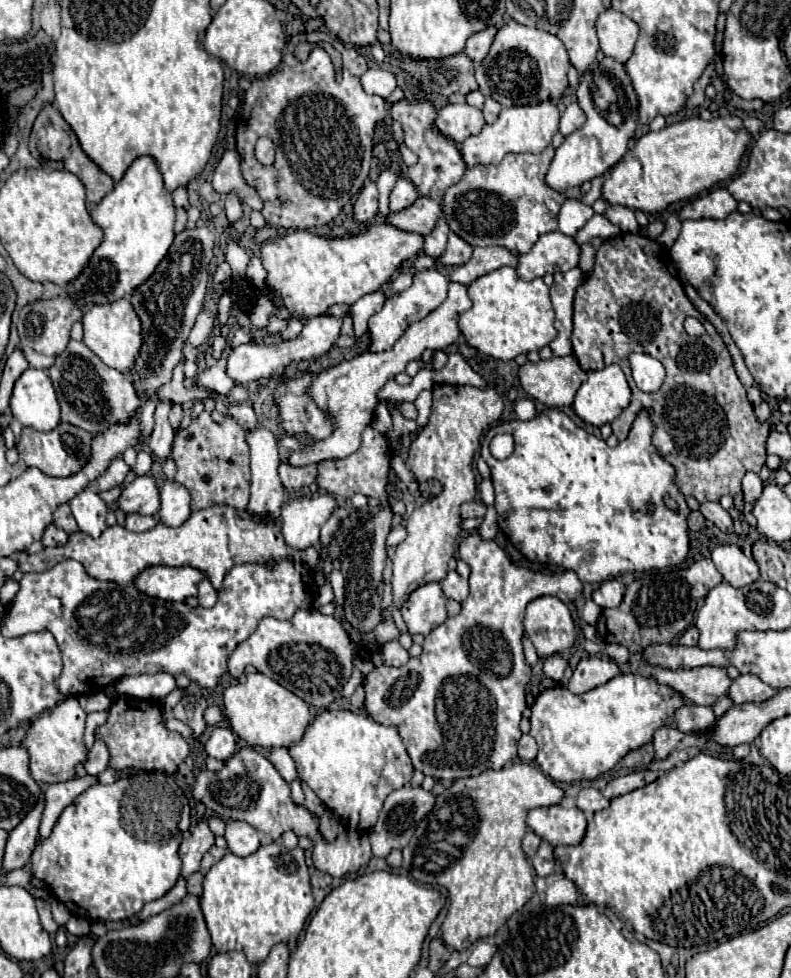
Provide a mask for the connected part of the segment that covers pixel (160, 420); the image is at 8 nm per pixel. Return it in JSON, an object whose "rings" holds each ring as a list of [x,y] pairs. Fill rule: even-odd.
{"rings":[[[160,401],[156,405],[156,411],[154,411],[154,429],[152,429],[152,435],[148,439],[150,451],[158,459],[162,459],[162,461],[166,457],[170,457],[172,441],[174,441],[174,435],[176,435],[176,431],[168,423],[168,411],[170,411],[170,407],[172,407],[170,401]]]}

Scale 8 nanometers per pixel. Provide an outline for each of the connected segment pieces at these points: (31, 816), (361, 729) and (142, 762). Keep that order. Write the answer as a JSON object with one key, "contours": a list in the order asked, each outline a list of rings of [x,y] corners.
{"contours":[[[[42,799],[38,805],[20,821],[18,829],[10,831],[8,843],[6,843],[6,853],[2,859],[2,871],[10,873],[14,869],[24,869],[30,863],[32,849],[38,841],[38,825],[40,825],[40,815],[42,815]]],[[[346,709],[320,713],[308,725],[302,741],[288,751],[300,779],[344,825],[358,831],[370,831],[376,825],[384,799],[392,791],[408,785],[414,773],[402,737],[394,725],[386,727],[372,721],[368,715]]],[[[118,697],[110,707],[110,717],[106,725],[98,727],[96,735],[104,737],[110,749],[110,765],[118,771],[126,767],[134,767],[140,771],[162,771],[166,775],[174,775],[178,763],[182,763],[190,753],[190,747],[182,739],[182,735],[168,731],[160,721],[158,701]]]]}

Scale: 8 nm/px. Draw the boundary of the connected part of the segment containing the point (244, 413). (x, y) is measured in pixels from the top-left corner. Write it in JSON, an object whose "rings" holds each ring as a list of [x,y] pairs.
{"rings":[[[247,403],[241,405],[230,405],[227,414],[234,417],[237,421],[241,421],[241,425],[249,431],[253,429],[257,423],[257,417],[253,407]]]}

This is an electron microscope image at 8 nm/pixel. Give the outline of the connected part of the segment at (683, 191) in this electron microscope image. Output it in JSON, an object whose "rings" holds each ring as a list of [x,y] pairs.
{"rings":[[[694,117],[660,131],[650,131],[636,139],[622,161],[602,175],[602,199],[612,207],[622,205],[642,213],[664,211],[670,203],[696,197],[732,177],[738,171],[748,141],[750,133],[738,117],[716,117],[712,121]]]}

